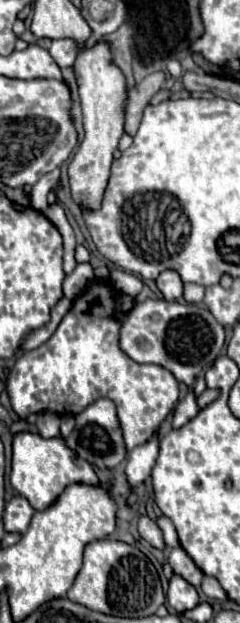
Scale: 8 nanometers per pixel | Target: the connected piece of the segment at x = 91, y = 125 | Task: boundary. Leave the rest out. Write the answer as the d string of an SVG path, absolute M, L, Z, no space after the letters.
M99 42L95 48L87 52L81 52L75 60L75 70L79 76L85 138L79 144L77 154L73 156L67 174L75 204L81 210L93 210L93 208L101 208L101 200L107 188L109 170L113 162L113 152L117 150L119 138L123 136L123 106L125 106L127 86L121 70L111 62L109 46L103 42Z

